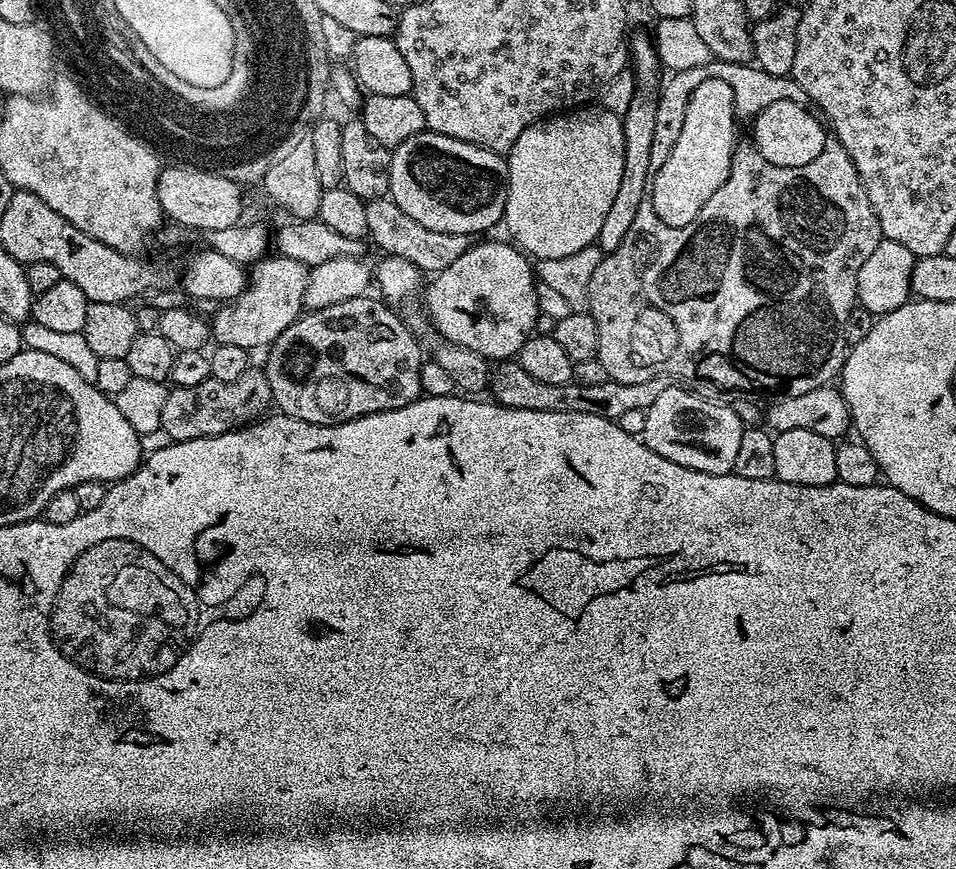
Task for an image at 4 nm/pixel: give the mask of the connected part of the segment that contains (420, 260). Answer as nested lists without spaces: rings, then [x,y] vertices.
[[[389,197],[366,202],[366,224],[370,240],[382,250],[381,253],[406,259],[426,274],[441,272],[455,259],[472,247],[474,238],[468,234],[439,233],[419,225]]]

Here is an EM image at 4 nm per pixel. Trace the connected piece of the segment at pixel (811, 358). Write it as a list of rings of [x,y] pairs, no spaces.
[[[828,138],[822,154],[804,166],[783,168],[770,162],[760,164],[760,176],[727,180],[715,194],[709,207],[704,208],[702,218],[710,220],[708,230],[712,230],[712,238],[720,240],[710,242],[710,246],[704,246],[706,242],[702,242],[700,252],[682,252],[682,242],[678,234],[660,222],[652,208],[651,199],[645,198],[638,206],[634,222],[630,222],[630,230],[626,230],[626,238],[622,238],[616,249],[603,257],[590,277],[587,312],[594,318],[594,326],[598,326],[598,350],[595,360],[602,364],[607,379],[627,384],[646,382],[646,378],[655,376],[671,376],[688,386],[696,386],[692,384],[709,380],[712,384],[720,383],[724,388],[740,388],[736,390],[747,390],[752,394],[769,392],[769,397],[772,398],[798,398],[798,394],[806,394],[815,388],[831,385],[844,367],[846,320],[850,317],[852,308],[858,304],[858,269],[861,268],[862,262],[866,262],[866,258],[870,258],[870,254],[874,254],[878,242],[882,239],[880,223],[870,206],[870,198],[866,198],[866,190],[858,178],[858,170],[850,154],[846,154],[842,142]]]

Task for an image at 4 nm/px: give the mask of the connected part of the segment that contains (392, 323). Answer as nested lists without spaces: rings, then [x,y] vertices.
[[[365,294],[358,298],[350,298],[346,302],[334,302],[334,306],[305,311],[290,326],[286,326],[286,330],[282,330],[282,334],[278,334],[276,341],[267,349],[268,361],[263,361],[262,367],[266,378],[270,382],[270,394],[272,395],[273,405],[283,415],[292,416],[295,420],[310,422],[311,424],[334,426],[342,422],[350,422],[354,418],[369,416],[370,414],[378,414],[386,410],[398,410],[402,406],[410,406],[410,402],[421,399],[420,365],[426,359],[425,353],[422,351],[421,341],[418,339],[418,336],[416,340],[415,334],[400,321],[403,319],[393,309],[389,308],[383,299],[375,298],[376,300],[371,300],[370,297],[371,295]]]

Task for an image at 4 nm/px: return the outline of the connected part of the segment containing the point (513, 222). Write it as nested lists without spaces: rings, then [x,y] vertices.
[[[581,106],[553,114],[543,120],[536,120],[530,126],[526,126],[526,130],[522,130],[522,134],[518,134],[518,142],[514,142],[514,146],[506,154],[506,163],[508,166],[508,193],[506,194],[502,224],[503,227],[508,227],[508,232],[512,235],[509,236],[511,243],[536,262],[575,254],[583,247],[590,247],[599,241],[602,222],[606,222],[606,214],[610,214],[610,205],[613,204],[614,198],[618,195],[618,185],[622,182],[622,170],[624,169],[623,119],[617,113],[606,110],[602,106]]]

